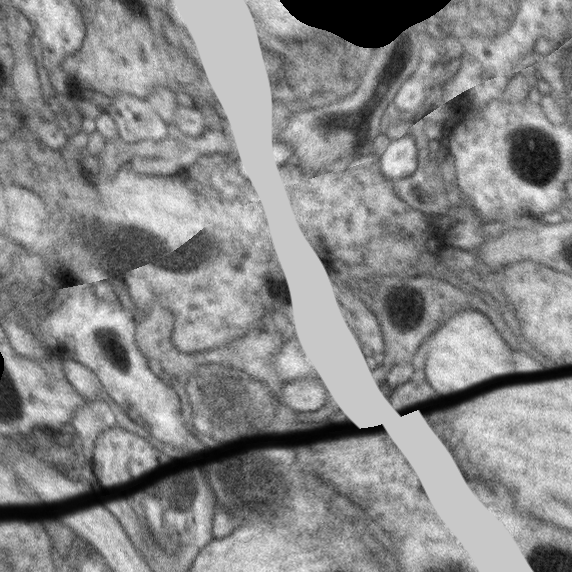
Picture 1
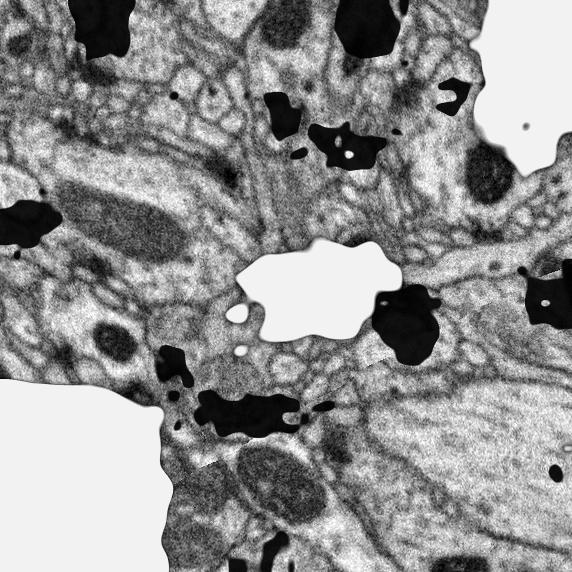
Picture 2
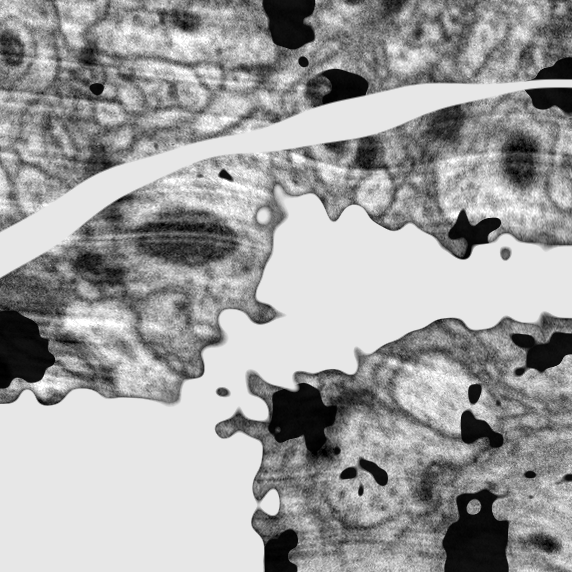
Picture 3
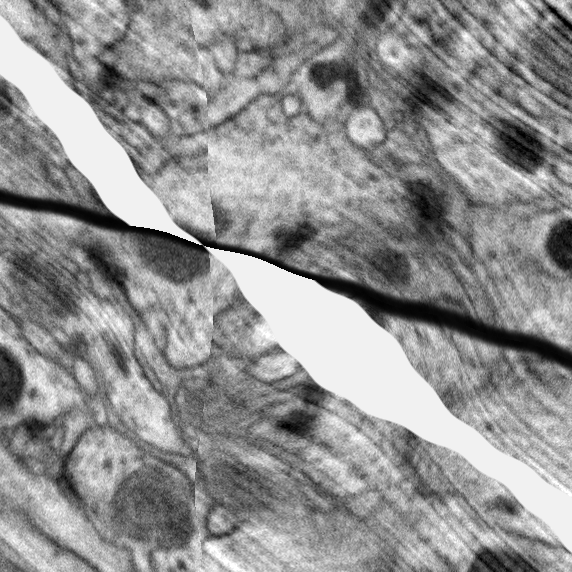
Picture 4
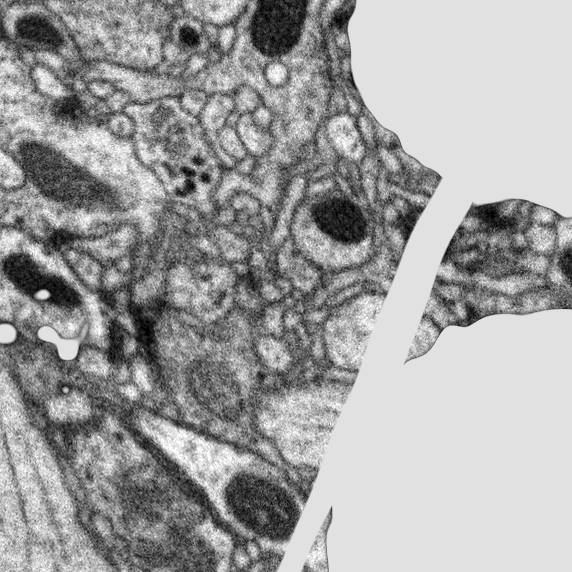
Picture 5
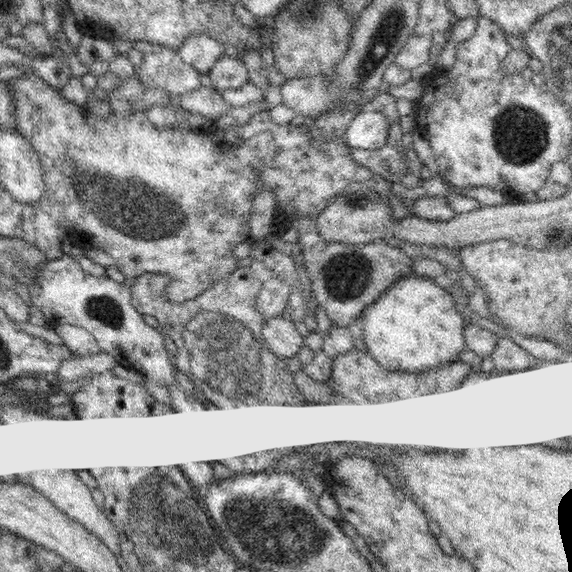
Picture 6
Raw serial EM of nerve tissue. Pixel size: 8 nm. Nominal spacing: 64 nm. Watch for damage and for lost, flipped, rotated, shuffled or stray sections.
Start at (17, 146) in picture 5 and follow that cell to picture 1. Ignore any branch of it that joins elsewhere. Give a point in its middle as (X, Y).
(203, 237)

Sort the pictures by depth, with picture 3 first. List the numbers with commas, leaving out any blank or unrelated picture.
3, 4, 1, 6, 2, 5

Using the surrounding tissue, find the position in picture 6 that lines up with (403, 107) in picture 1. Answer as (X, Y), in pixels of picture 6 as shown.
(408, 66)

